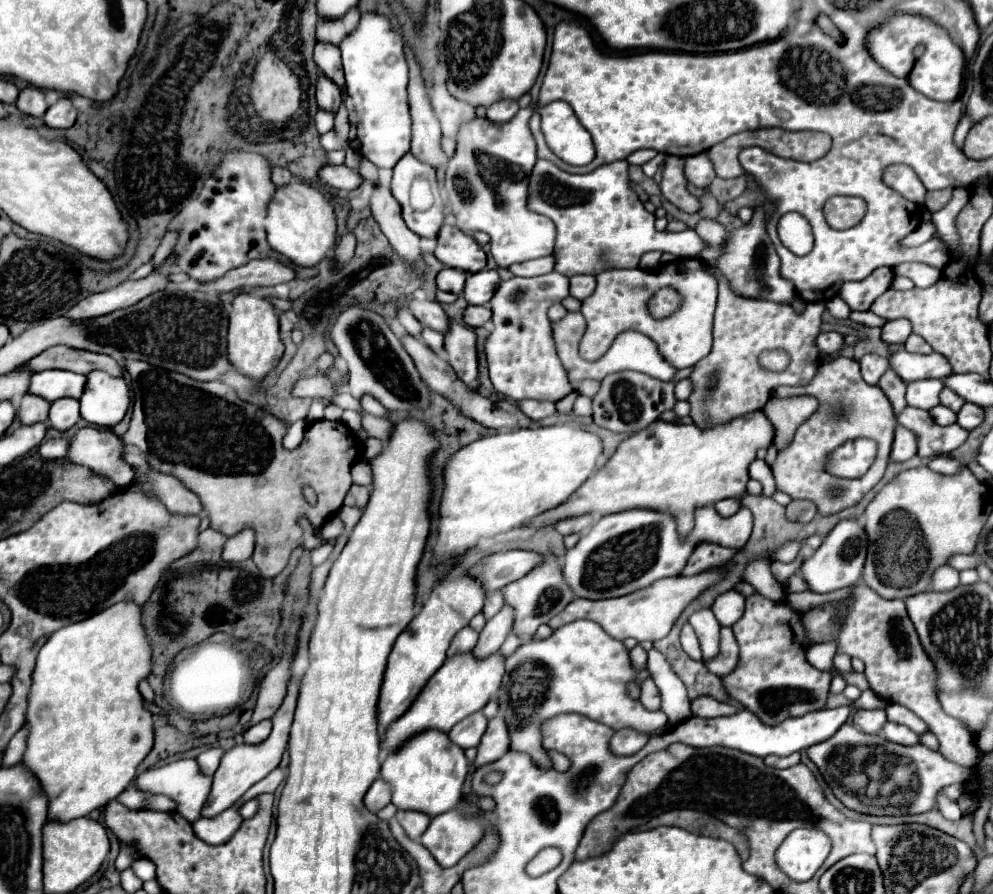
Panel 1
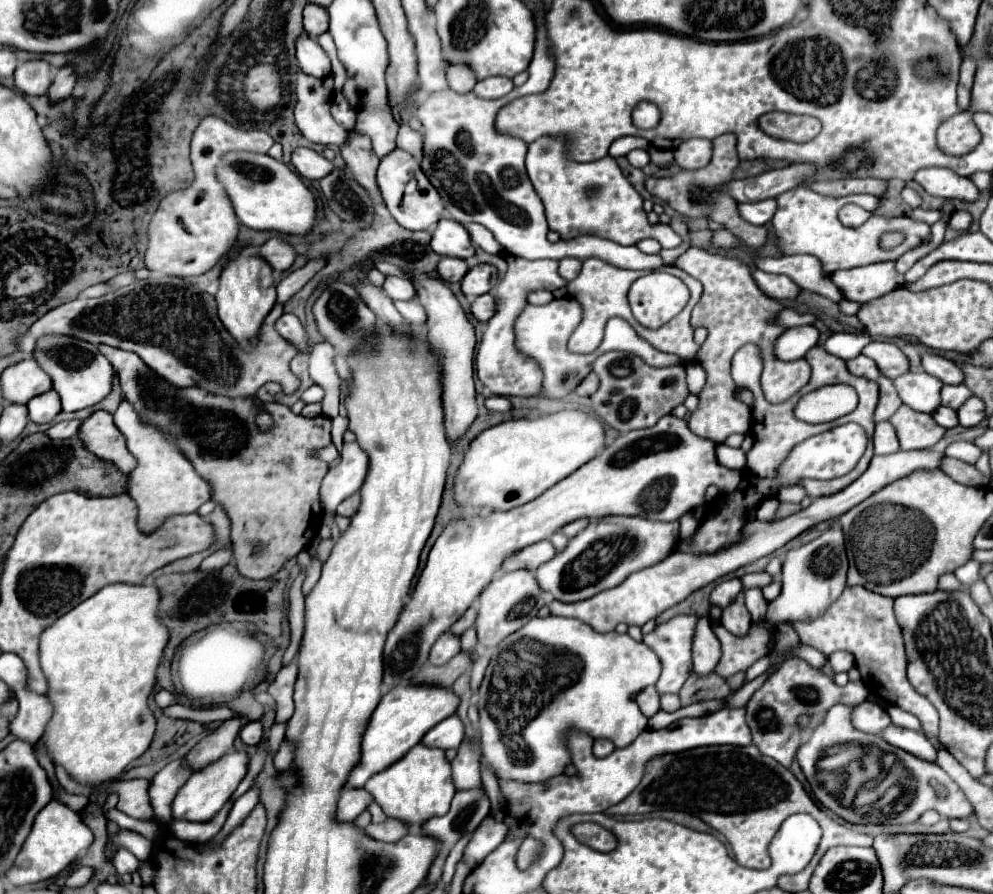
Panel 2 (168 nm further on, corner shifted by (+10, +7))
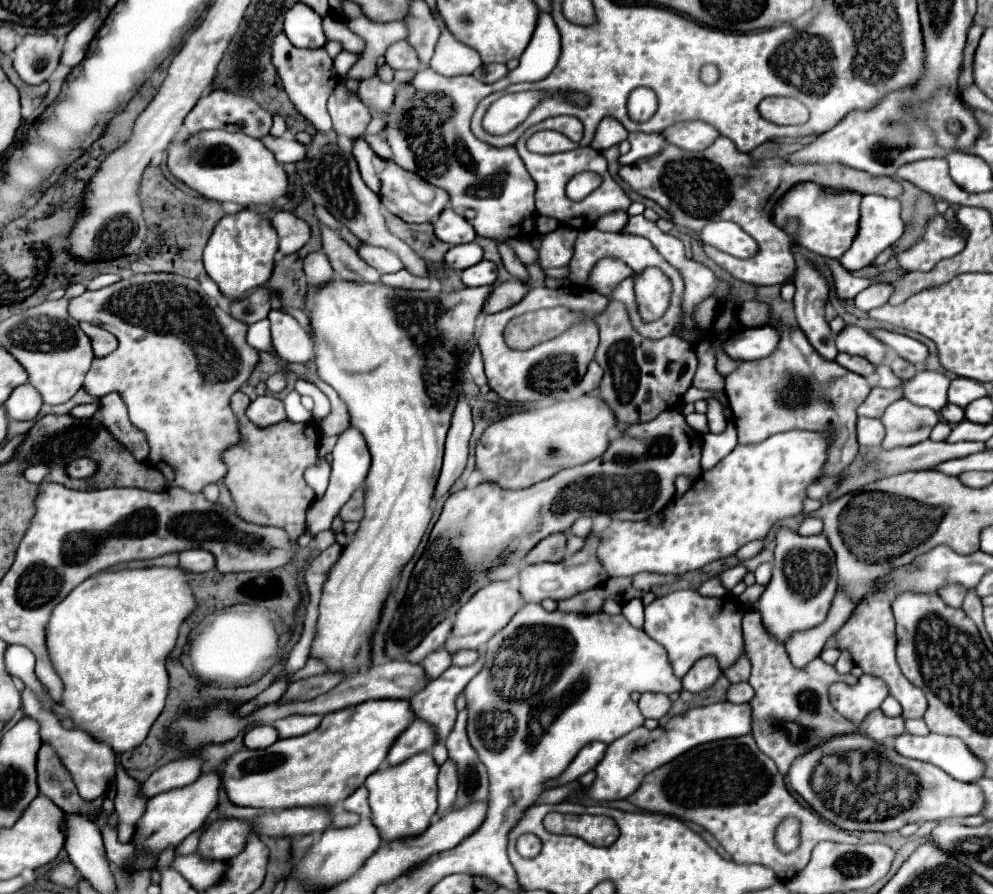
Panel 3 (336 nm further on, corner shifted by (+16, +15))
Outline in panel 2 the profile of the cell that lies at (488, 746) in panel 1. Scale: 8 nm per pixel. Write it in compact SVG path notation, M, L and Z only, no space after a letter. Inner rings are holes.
M476 741L476 745L462 743L458 747L458 755L452 761L452 783L454 783L456 791L466 791L466 789L472 789L474 785L482 785L482 781L480 781L480 757L482 755L478 749L478 741Z

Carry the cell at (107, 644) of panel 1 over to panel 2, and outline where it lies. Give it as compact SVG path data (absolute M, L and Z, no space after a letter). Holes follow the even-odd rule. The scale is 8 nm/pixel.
M112 583L112 585L106 585L104 589L100 589L96 595L92 595L90 599L82 601L80 605L76 605L72 611L68 611L66 615L62 615L54 625L50 625L42 637L40 637L40 665L42 665L42 671L48 679L48 685L50 685L50 691L48 691L48 697L54 705L54 717L50 719L44 735L42 735L42 741L46 743L48 747L48 753L50 753L50 759L52 763L60 763L66 767L66 771L78 781L78 783L84 783L84 785L96 785L96 783L104 783L108 779L116 779L124 773L124 769L134 761L138 759L152 743L152 737L154 737L154 731L156 731L156 717L154 717L154 711L150 709L148 705L148 697L156 685L156 671L158 671L158 665L160 665L160 659L162 659L162 653L166 649L166 643L168 643L168 629L166 625L160 623L158 619L158 603L160 603L160 593L158 593L158 587L152 585L152 583L146 583L146 585L130 585L130 583Z

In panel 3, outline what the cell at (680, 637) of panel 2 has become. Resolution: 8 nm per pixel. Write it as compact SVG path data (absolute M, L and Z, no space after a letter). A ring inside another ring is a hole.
M674 591L670 595L654 599L646 607L646 623L644 631L658 641L666 651L676 677L684 677L684 673L694 665L696 659L704 655L714 655L720 663L720 669L732 665L740 653L744 651L742 641L742 615L752 605L734 603L732 597L702 597L698 591Z

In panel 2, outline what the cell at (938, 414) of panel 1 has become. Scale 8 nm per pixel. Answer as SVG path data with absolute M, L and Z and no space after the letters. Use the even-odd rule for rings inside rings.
M940 405L940 407L932 413L932 417L936 419L938 425L942 425L942 427L946 427L946 429L952 429L952 427L958 425L958 413L956 413L954 409L950 409L950 407L944 407L944 405Z

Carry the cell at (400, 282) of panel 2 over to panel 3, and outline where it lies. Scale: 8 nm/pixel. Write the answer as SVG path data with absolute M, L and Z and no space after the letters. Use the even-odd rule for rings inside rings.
M362 245L358 249L358 255L368 263L372 265L374 269L378 269L382 275L384 273L398 273L402 269L402 261L388 249L382 249L382 247L372 247L372 245Z

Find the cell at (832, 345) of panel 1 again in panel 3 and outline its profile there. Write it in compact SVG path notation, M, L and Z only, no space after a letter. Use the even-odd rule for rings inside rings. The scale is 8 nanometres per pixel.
M762 325L736 333L732 339L726 341L724 351L734 359L756 361L760 357L768 357L768 353L772 353L778 343L780 333L776 333L776 327Z

